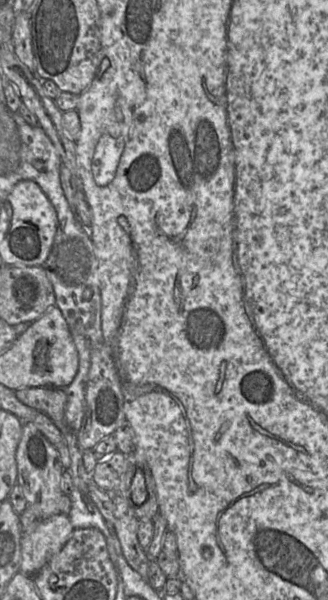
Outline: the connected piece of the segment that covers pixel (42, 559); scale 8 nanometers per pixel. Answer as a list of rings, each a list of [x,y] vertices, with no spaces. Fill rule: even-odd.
[[[56,514],[31,525],[21,537],[20,571],[36,575],[56,555],[74,531],[68,514]]]

